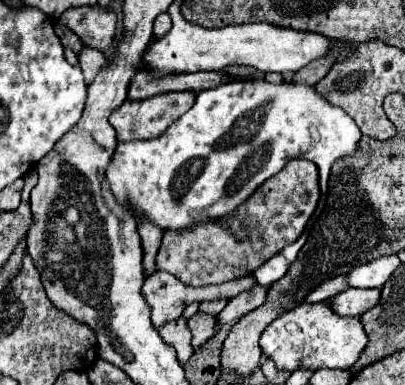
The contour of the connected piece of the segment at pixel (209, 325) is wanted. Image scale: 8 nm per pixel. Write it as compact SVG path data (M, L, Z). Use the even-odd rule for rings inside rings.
M197 311L193 317L191 317L191 333L193 333L193 341L191 345L193 347L199 347L203 345L205 341L209 341L215 333L217 333L217 317L215 315L203 315L201 311Z

